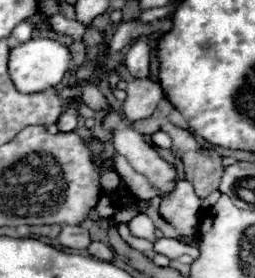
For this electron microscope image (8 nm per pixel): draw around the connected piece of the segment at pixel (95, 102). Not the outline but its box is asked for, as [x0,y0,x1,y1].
[77,79,109,111]

